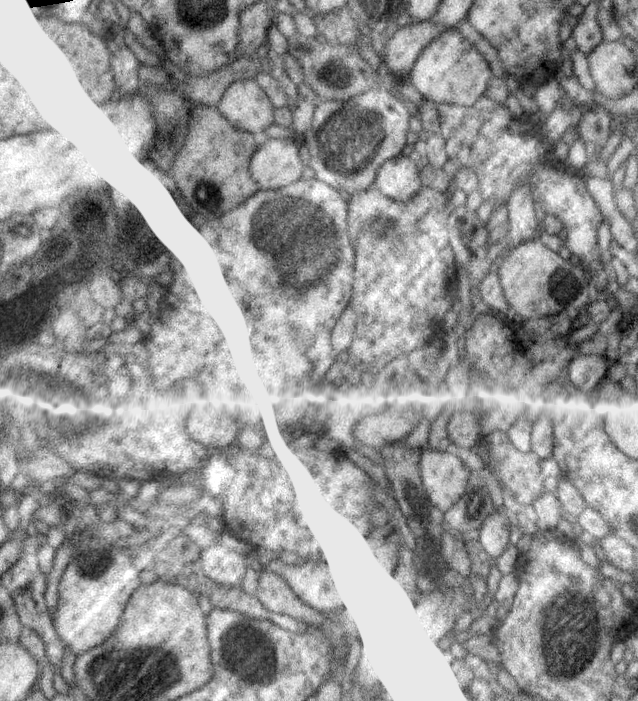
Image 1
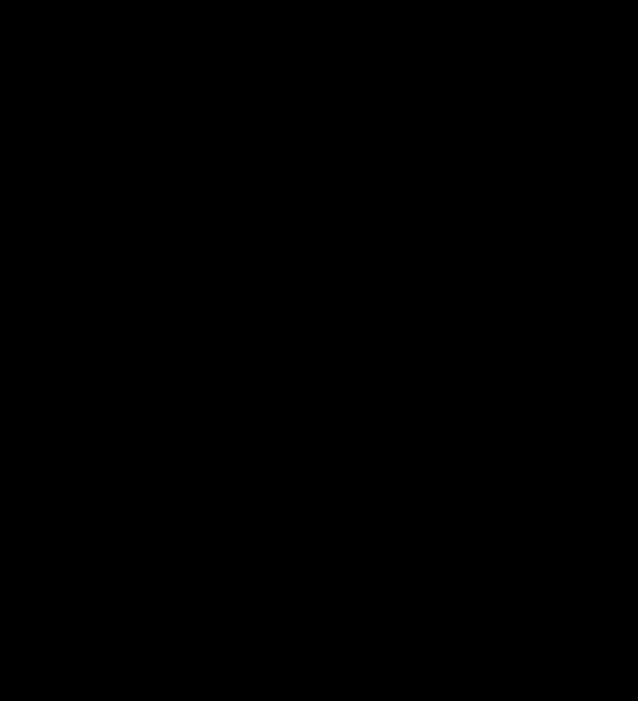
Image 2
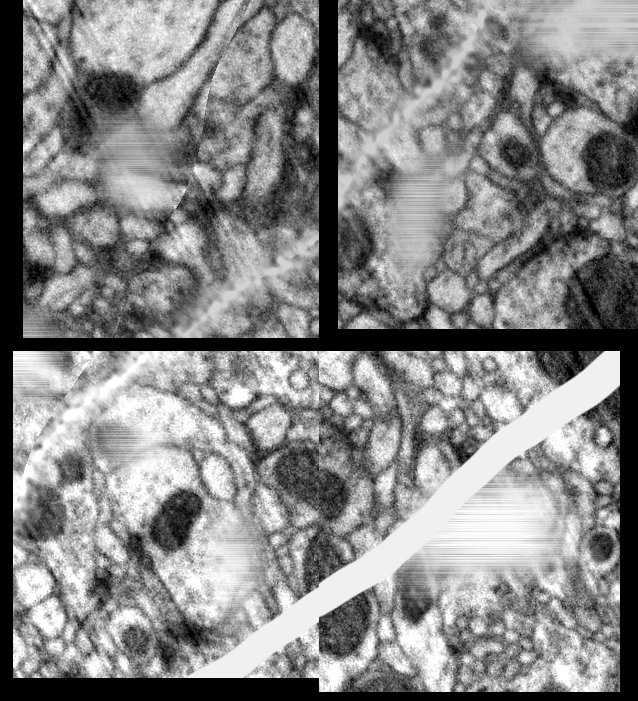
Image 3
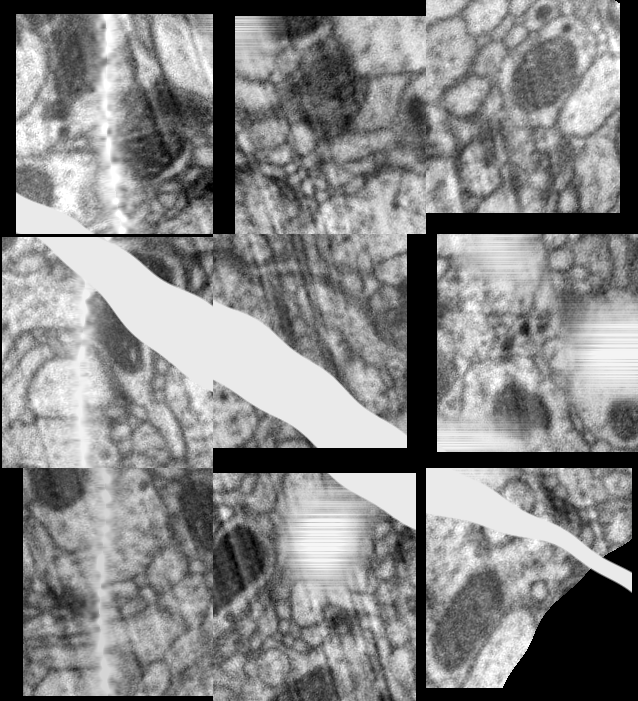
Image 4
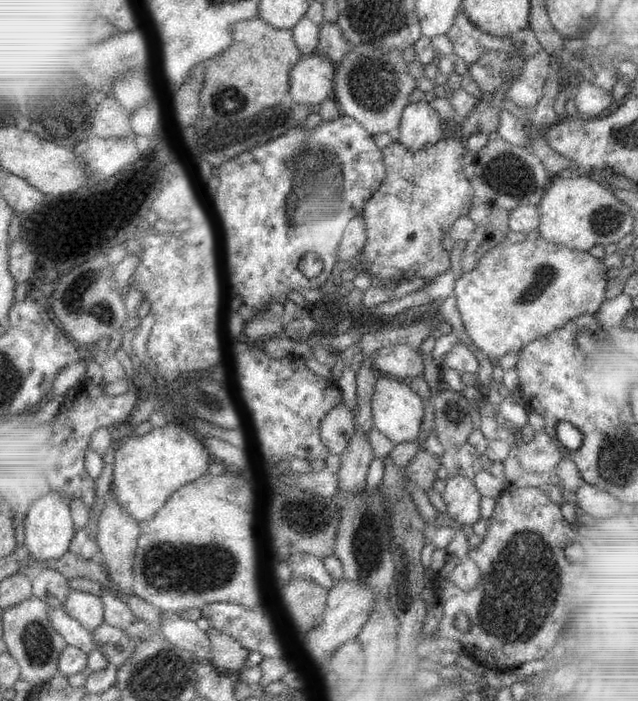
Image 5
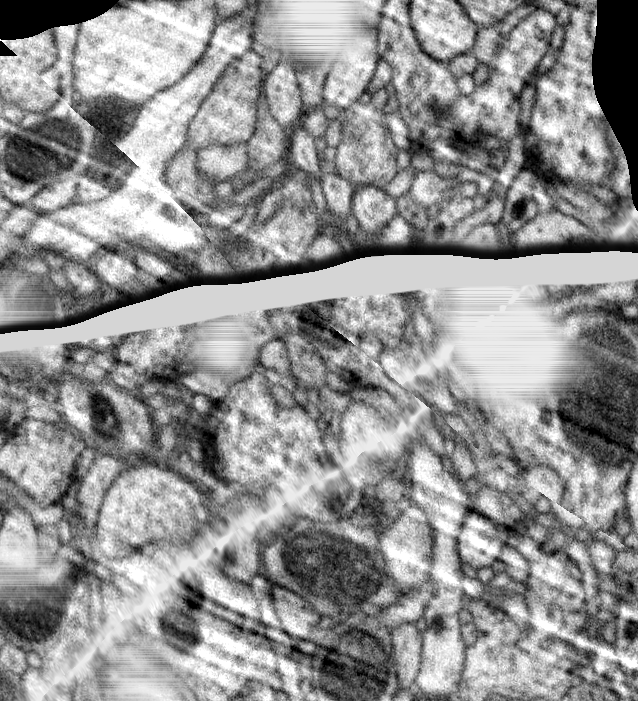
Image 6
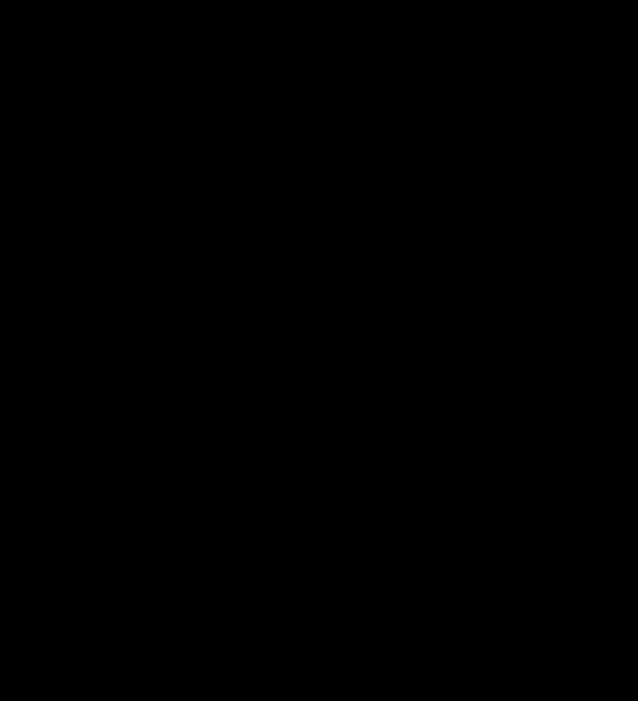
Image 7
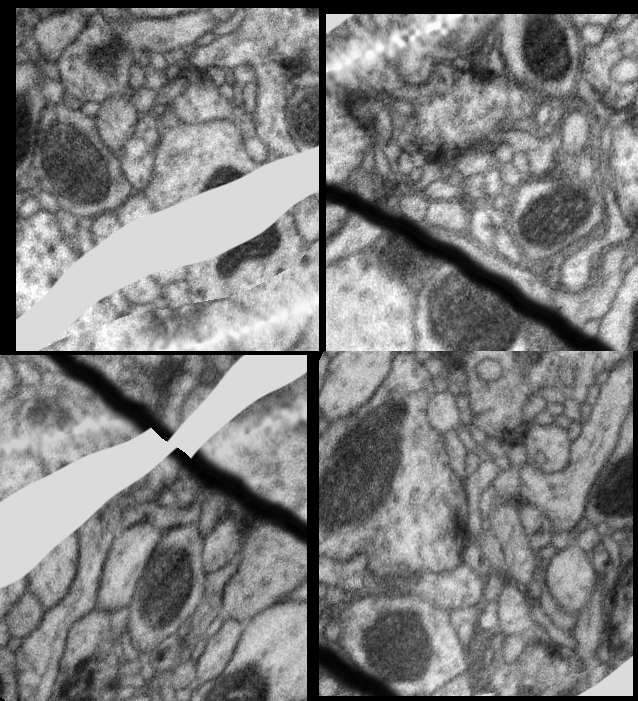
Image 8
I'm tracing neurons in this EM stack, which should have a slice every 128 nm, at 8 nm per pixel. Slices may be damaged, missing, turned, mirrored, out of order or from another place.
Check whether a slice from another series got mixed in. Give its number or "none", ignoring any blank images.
none

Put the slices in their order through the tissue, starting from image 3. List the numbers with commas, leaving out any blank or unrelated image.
3, 6, 8, 4, 5, 1

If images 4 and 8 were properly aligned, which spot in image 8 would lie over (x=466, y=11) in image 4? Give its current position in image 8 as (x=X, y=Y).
(x=246, y=632)

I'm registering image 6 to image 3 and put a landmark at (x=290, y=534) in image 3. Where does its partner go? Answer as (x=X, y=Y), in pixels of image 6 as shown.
(x=302, y=626)

